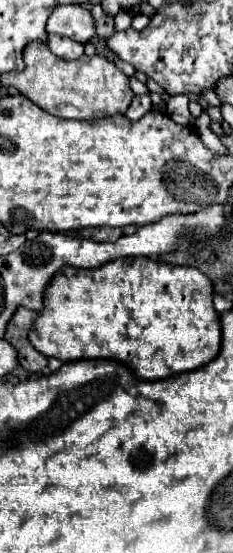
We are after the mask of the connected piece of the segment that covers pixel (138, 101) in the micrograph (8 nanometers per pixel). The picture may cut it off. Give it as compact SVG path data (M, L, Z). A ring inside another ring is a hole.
M148 94L146 96L134 96L134 100L132 100L130 108L124 112L124 116L134 122L134 120L142 118L146 112L150 112L150 108L152 108L152 102L150 102Z

